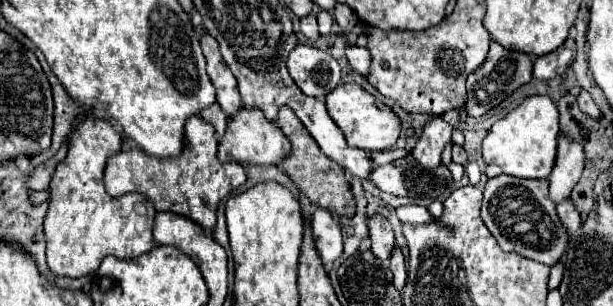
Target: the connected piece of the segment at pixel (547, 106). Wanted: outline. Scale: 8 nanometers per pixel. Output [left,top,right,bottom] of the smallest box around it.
[482,96,558,178]

